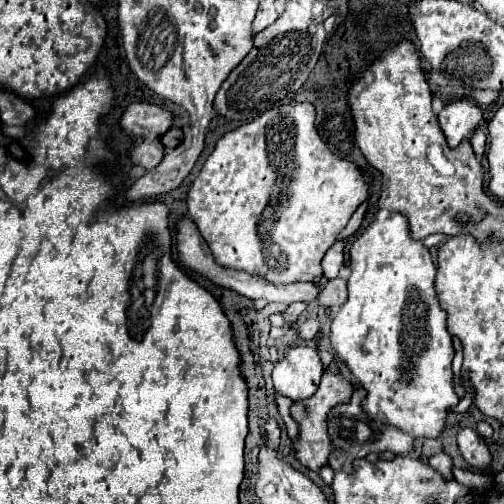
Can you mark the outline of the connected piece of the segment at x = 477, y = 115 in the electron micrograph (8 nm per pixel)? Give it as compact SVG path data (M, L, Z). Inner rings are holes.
M455 100L445 104L439 112L439 124L451 148L457 148L463 140L469 140L483 120L483 112L469 100Z

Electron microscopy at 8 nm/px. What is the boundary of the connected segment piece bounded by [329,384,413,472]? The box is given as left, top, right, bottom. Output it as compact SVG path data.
M355 384L349 402L341 402L333 406L329 412L329 436L331 436L331 442L337 444L333 446L333 452L329 456L329 466L333 470L345 468L345 472L351 472L353 460L365 458L369 452L391 450L391 440L399 444L399 454L405 454L413 448L413 438L409 438L407 434L399 434L399 430L393 430L391 426L381 426L379 422L369 420L369 416L361 410L361 398L365 398L365 392Z

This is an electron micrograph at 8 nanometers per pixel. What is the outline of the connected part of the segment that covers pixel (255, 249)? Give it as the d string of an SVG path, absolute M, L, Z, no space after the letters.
M291 102L291 104L279 104L267 112L263 112L259 118L227 132L225 136L219 138L219 142L215 144L215 150L211 152L211 156L207 158L205 166L201 168L199 176L193 180L189 194L187 194L187 208L189 208L189 216L195 220L201 236L205 238L205 242L209 244L217 264L233 268L233 270L243 270L249 274L257 274L267 278L269 282L277 282L277 284L293 284L293 282L305 282L305 280L315 280L319 276L323 276L323 266L321 260L325 256L325 252L329 250L329 246L337 240L339 232L347 226L349 218L353 216L353 212L357 210L357 206L369 196L367 192L367 184L363 180L361 170L353 164L347 162L343 158L339 158L337 154L333 154L327 146L327 142L319 136L317 128L315 128L315 106L311 102Z

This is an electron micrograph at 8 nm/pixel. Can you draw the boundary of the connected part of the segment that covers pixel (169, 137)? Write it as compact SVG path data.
M171 128L171 130L167 130L167 132L161 136L161 142L163 142L165 148L169 148L169 146L179 146L181 140L183 140L183 130L179 130L179 128Z

